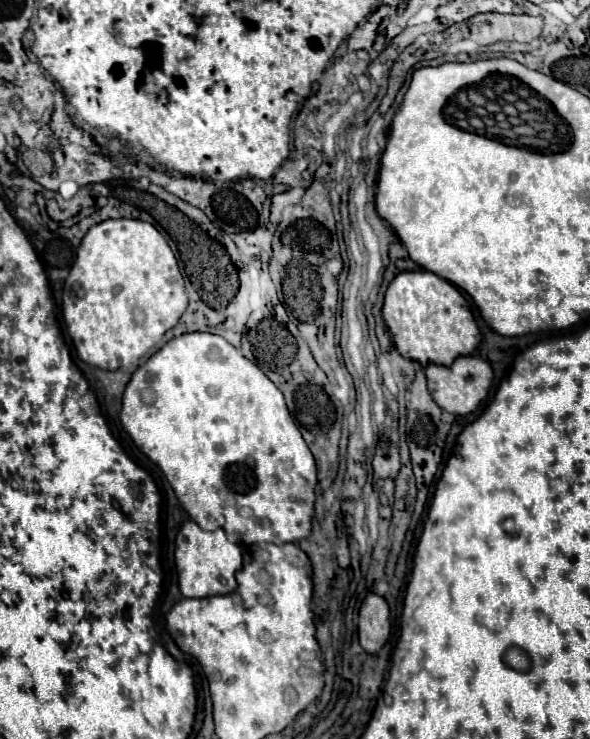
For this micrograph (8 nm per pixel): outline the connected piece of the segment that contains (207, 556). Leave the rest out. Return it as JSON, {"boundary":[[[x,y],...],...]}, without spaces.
{"boundary":[[[185,521],[175,539],[175,565],[183,597],[209,597],[237,587],[235,571],[241,569],[241,547],[231,543],[223,529],[203,531],[195,521]]]}

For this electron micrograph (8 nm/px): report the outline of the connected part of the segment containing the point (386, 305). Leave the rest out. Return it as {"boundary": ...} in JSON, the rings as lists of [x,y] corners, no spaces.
{"boundary":[[[425,269],[395,275],[385,291],[381,315],[397,351],[423,367],[429,363],[451,365],[459,355],[471,355],[481,341],[481,333],[463,293],[453,283]]]}

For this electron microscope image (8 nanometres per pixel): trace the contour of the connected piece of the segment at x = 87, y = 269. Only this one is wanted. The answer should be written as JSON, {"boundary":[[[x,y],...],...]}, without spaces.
{"boundary":[[[132,218],[107,219],[87,231],[63,285],[63,319],[81,361],[111,371],[137,365],[163,333],[177,325],[185,307],[187,295],[177,259],[153,224]]]}

